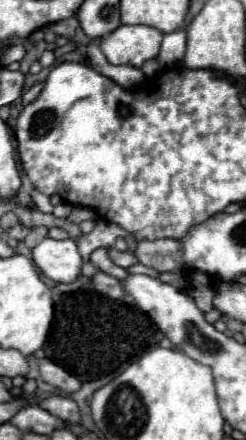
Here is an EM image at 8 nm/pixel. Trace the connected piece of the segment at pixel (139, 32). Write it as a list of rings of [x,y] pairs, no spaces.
[[[120,25],[116,31],[108,33],[106,37],[102,37],[100,49],[106,55],[106,59],[114,65],[132,65],[132,67],[142,67],[144,61],[154,59],[160,51],[160,43],[162,43],[162,33],[156,31],[154,27],[146,27],[146,25]]]

